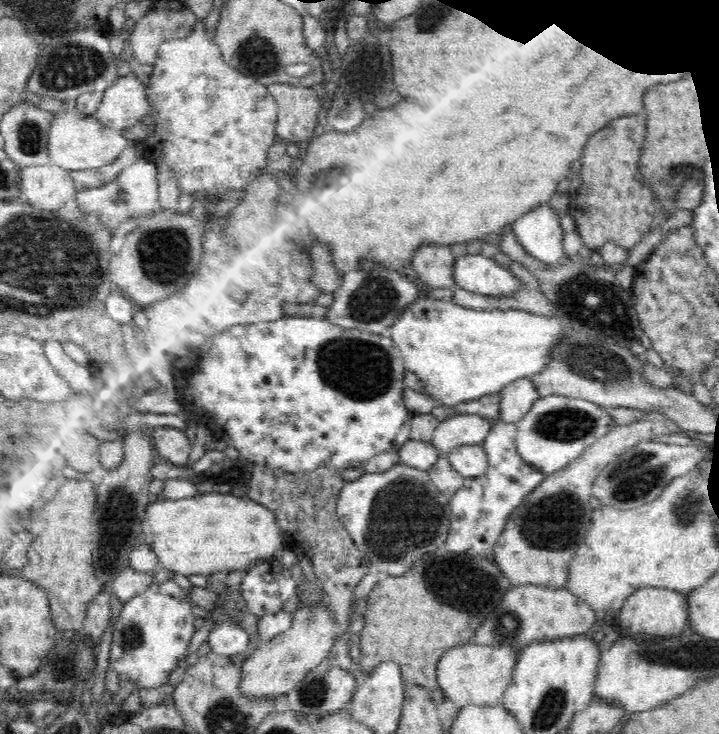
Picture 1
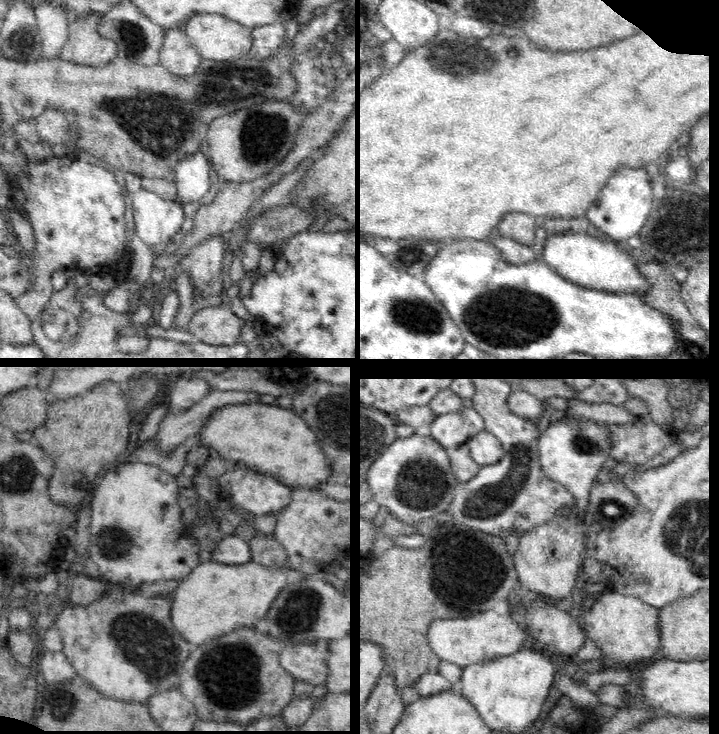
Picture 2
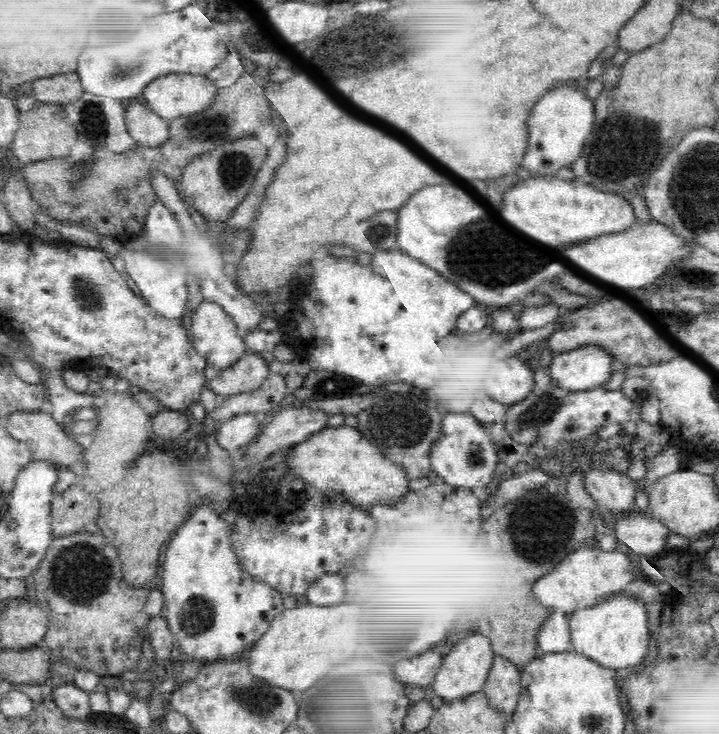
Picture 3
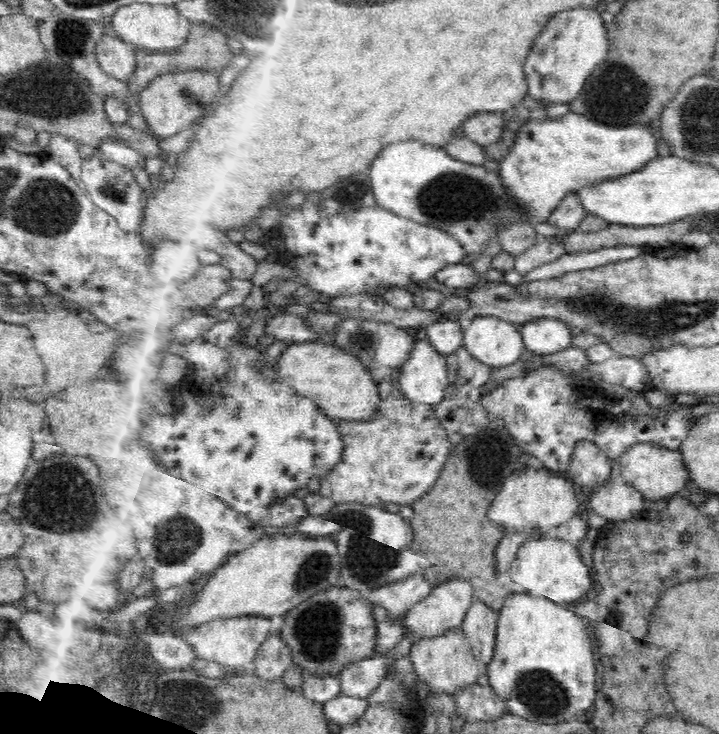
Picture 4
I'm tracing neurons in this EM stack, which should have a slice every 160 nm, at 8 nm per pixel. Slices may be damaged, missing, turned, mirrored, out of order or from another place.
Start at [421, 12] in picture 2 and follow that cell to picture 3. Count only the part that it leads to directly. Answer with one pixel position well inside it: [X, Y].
[290, 24]

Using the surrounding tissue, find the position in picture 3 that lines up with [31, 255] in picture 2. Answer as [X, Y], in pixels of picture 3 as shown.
[36, 363]

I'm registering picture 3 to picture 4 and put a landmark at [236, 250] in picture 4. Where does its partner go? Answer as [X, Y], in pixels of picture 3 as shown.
[281, 333]

